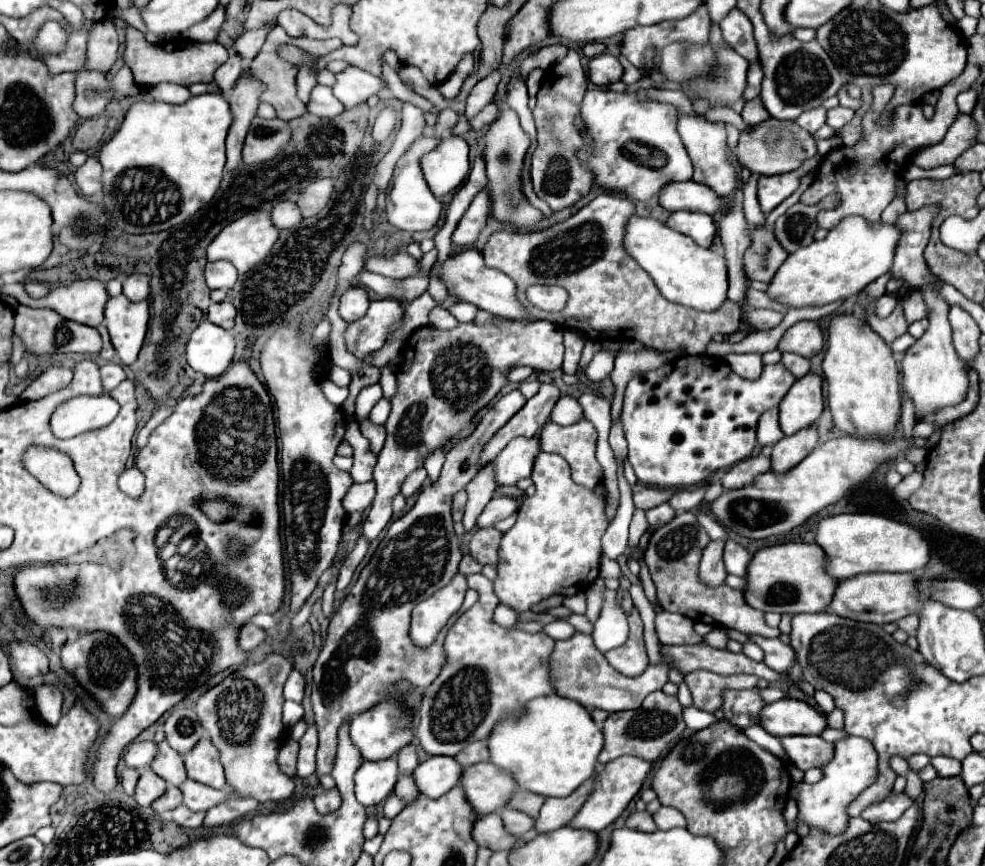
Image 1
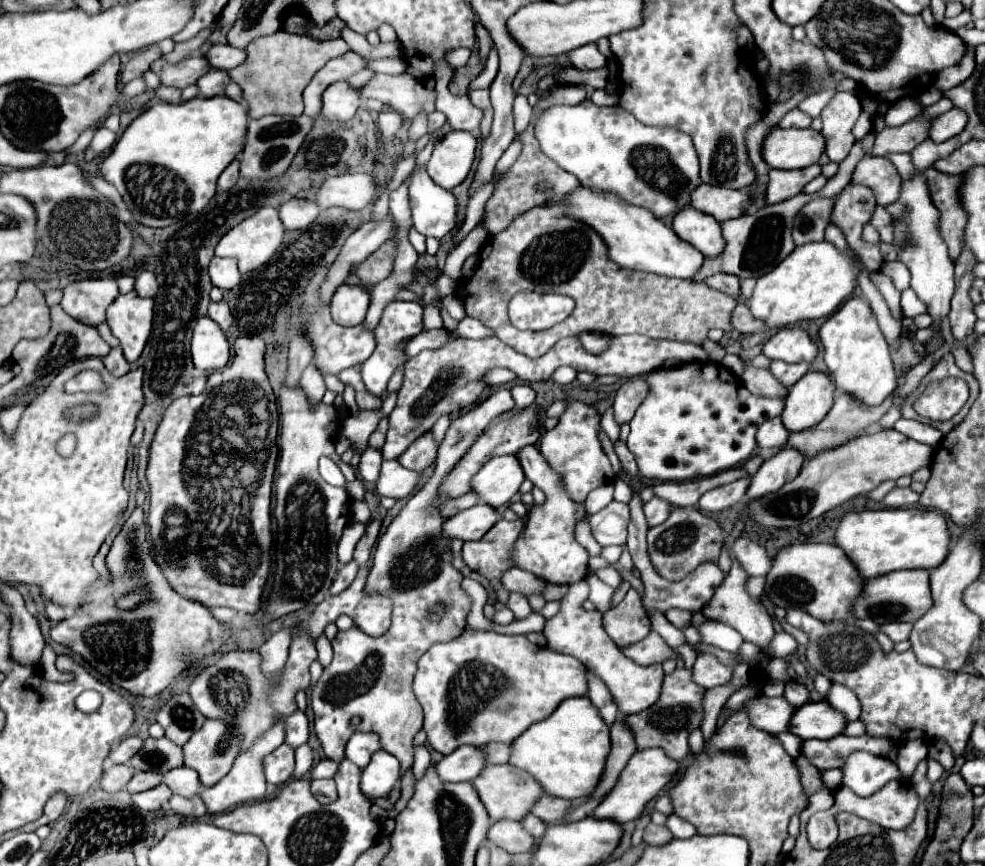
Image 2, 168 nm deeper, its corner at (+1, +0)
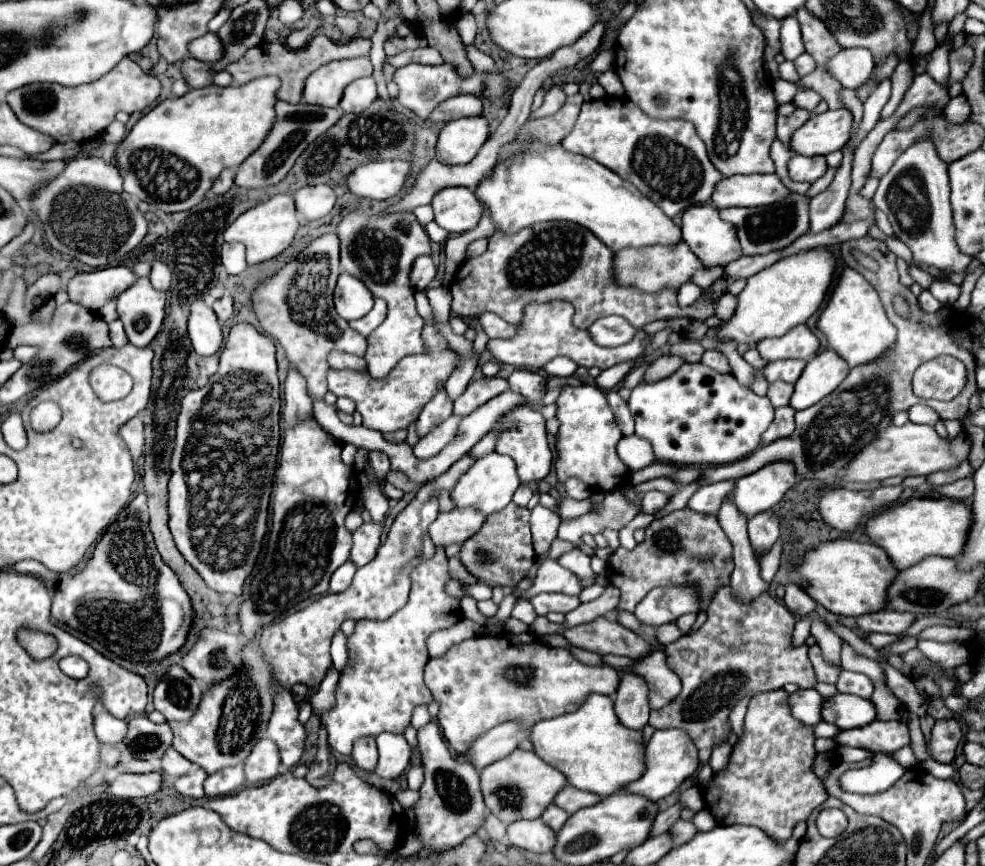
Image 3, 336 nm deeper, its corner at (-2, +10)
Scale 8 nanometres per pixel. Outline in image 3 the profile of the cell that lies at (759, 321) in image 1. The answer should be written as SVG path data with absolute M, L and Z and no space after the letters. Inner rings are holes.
M725 294L725 296L721 296L721 300L717 304L717 316L723 322L727 322L735 314L735 308L737 308L737 298L733 294Z

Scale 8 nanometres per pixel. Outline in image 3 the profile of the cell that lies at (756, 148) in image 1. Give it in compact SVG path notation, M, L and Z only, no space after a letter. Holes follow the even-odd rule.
M827 110L813 114L797 132L791 136L791 150L803 156L823 156L841 150L849 140L851 132L849 110Z

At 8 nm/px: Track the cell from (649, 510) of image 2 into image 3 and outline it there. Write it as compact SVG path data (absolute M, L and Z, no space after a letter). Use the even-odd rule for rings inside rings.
M647 492L641 500L641 510L647 512L647 514L655 514L659 512L663 506L667 504L667 496L663 492Z

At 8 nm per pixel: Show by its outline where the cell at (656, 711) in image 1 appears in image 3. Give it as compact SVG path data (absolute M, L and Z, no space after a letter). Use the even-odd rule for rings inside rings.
M727 586L719 588L707 608L707 622L697 632L685 634L677 642L665 646L667 666L681 678L683 690L665 708L651 710L649 726L655 730L685 730L689 738L695 740L703 764L709 760L711 748L717 742L727 740L727 716L739 698L777 690L787 682L795 682L799 688L813 688L817 680L835 684L841 668L823 662L819 646L809 648L813 662L811 666L807 658L807 646L791 646L793 626L795 616L773 596L765 594L753 600L753 604L737 604L729 596ZM755 640L761 640L761 644L755 644ZM813 668L817 680L813 676Z

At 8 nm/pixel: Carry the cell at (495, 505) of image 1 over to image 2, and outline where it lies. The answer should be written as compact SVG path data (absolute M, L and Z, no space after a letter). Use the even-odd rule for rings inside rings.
M476 504L468 510L462 510L460 514L454 514L452 518L444 520L442 532L446 538L458 538L462 542L468 540L478 540L482 538L498 520L498 510L486 506L486 504Z

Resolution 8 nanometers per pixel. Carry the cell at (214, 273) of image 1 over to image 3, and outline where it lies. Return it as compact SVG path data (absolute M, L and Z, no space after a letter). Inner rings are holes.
M223 244L221 260L229 274L241 274L247 268L245 246L243 244Z

